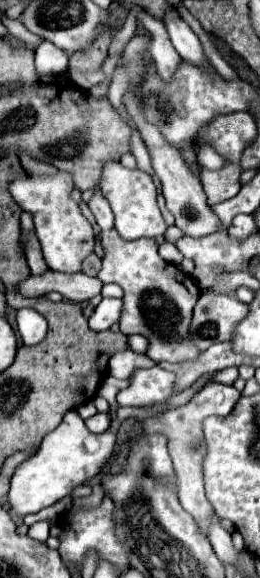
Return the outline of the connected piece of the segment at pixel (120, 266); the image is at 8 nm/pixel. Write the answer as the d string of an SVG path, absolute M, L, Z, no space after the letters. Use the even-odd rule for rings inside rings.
M97 193L89 201L89 209L95 215L97 225L103 229L103 269L97 275L103 283L117 283L123 291L123 315L119 329L123 335L139 333L149 341L147 357L153 361L193 361L201 355L201 349L191 341L191 317L193 307L199 299L201 289L193 277L181 275L173 263L167 263L159 257L159 247L153 237L141 237L135 241L125 241L119 237L113 225L113 211L109 201ZM129 297L129 299L127 299Z

